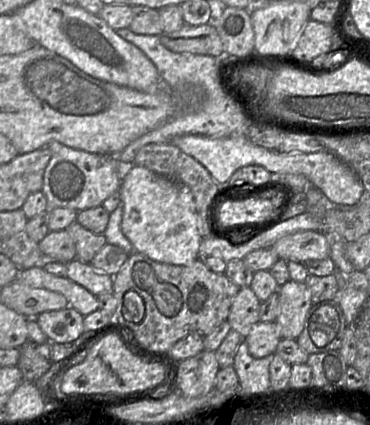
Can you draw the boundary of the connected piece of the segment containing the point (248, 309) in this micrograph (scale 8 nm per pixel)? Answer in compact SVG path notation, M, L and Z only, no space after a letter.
M240 287L235 296L227 321L232 330L245 338L254 324L259 322L260 301L250 287Z

